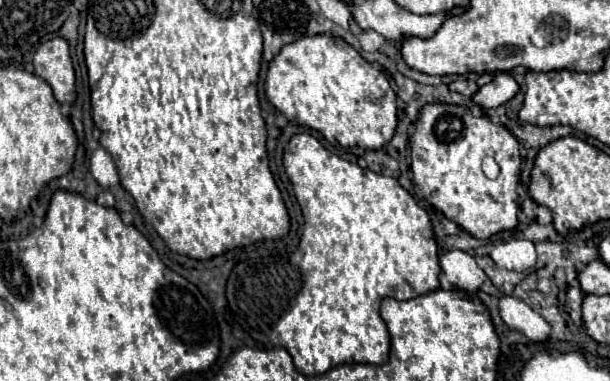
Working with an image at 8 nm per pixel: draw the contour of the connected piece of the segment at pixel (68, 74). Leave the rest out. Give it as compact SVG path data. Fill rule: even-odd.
M52 37L42 43L34 53L34 71L54 91L58 103L72 103L76 97L76 77L68 51L68 43L62 37Z

